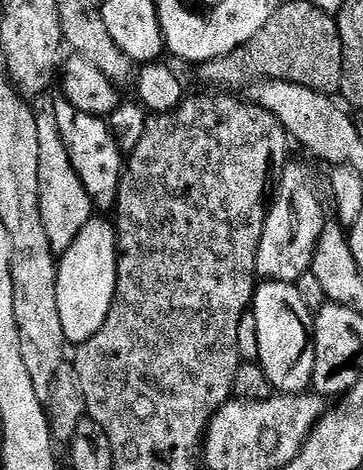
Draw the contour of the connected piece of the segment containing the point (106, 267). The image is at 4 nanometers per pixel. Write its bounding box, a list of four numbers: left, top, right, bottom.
[56,216,118,344]

